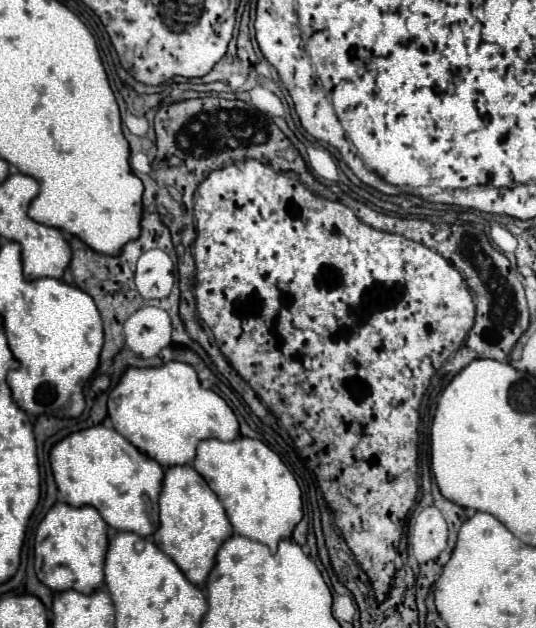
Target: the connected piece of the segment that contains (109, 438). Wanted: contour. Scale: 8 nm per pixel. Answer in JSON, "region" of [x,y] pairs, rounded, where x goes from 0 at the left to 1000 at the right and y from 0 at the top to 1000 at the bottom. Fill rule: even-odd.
{"region":[[[183,675],[131,691],[97,713],[93,739],[108,780],[131,806],[168,803],[216,847],[250,847],[272,857],[291,844],[291,806],[302,783],[306,745],[257,720],[213,682]]]}

